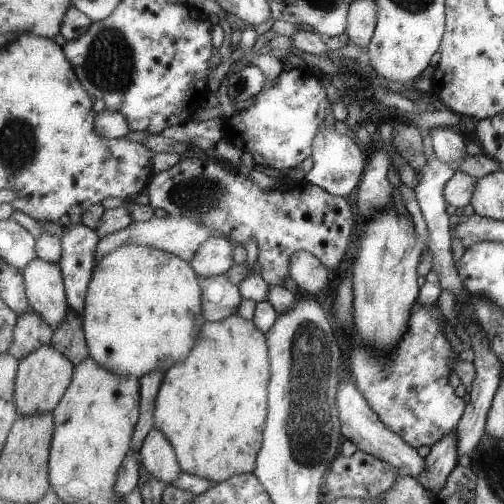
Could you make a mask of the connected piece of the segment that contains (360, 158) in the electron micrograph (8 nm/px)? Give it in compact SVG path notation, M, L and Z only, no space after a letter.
M322 126L316 134L315 141L312 142L311 156L314 166L303 179L308 184L316 184L322 190L327 190L328 193L339 197L348 196L358 186L358 180L364 172L364 154L352 138Z

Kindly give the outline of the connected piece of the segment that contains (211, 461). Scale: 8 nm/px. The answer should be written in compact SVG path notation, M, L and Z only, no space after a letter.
M233 314L220 322L206 322L200 330L200 338L196 338L192 354L164 374L154 404L154 427L168 438L181 470L216 483L237 474L253 473L256 457L263 446L268 416L266 394L270 382L267 336L253 320Z

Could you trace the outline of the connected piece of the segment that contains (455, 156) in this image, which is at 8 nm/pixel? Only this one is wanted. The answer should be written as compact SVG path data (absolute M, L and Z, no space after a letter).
M434 126L429 132L430 140L438 160L450 164L454 170L459 170L466 152L468 140L457 127Z

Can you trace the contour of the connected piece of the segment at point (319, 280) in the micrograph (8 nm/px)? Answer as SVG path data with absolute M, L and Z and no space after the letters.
M298 251L291 256L290 278L308 294L318 294L329 284L329 273L311 252Z

